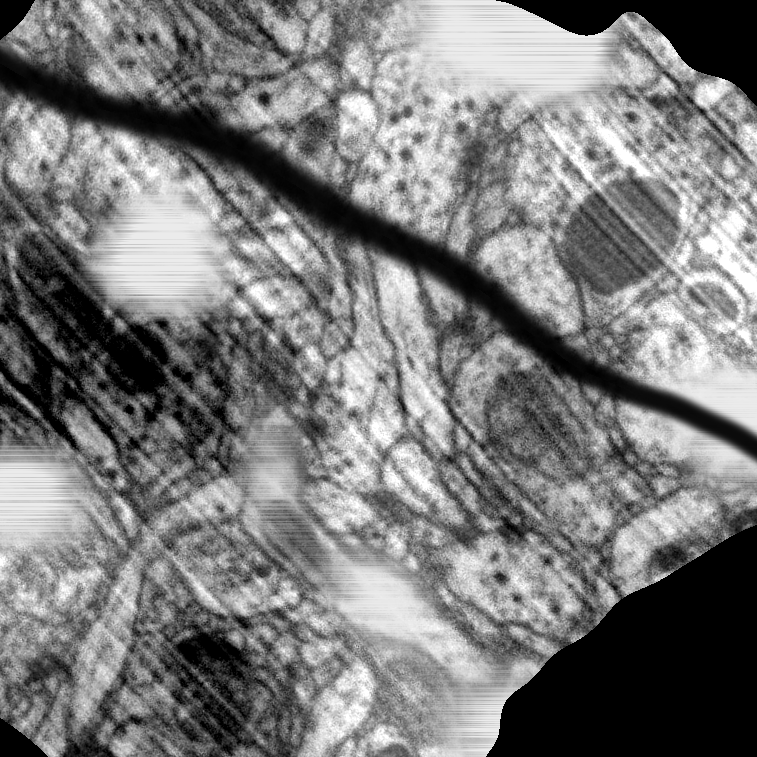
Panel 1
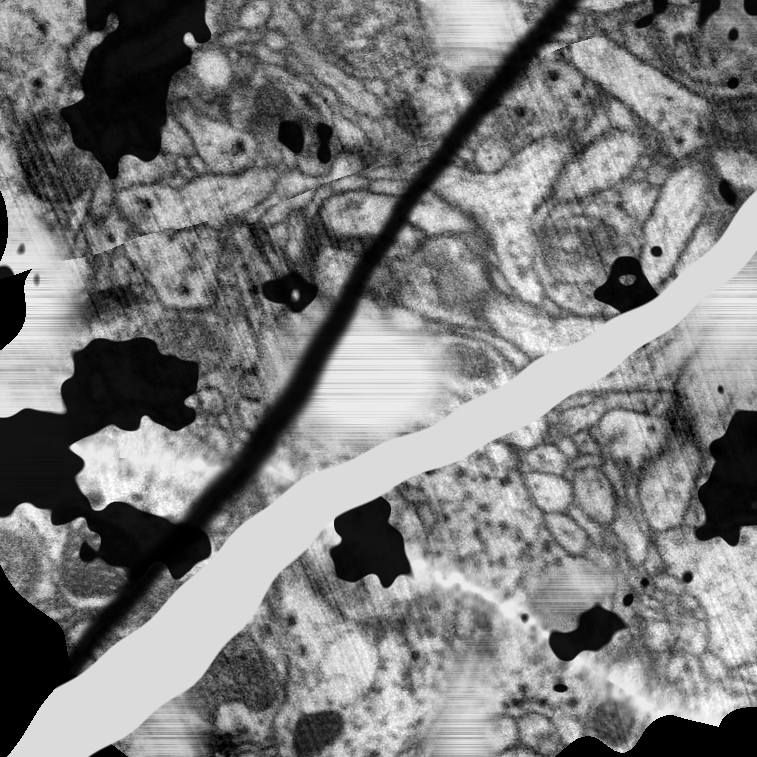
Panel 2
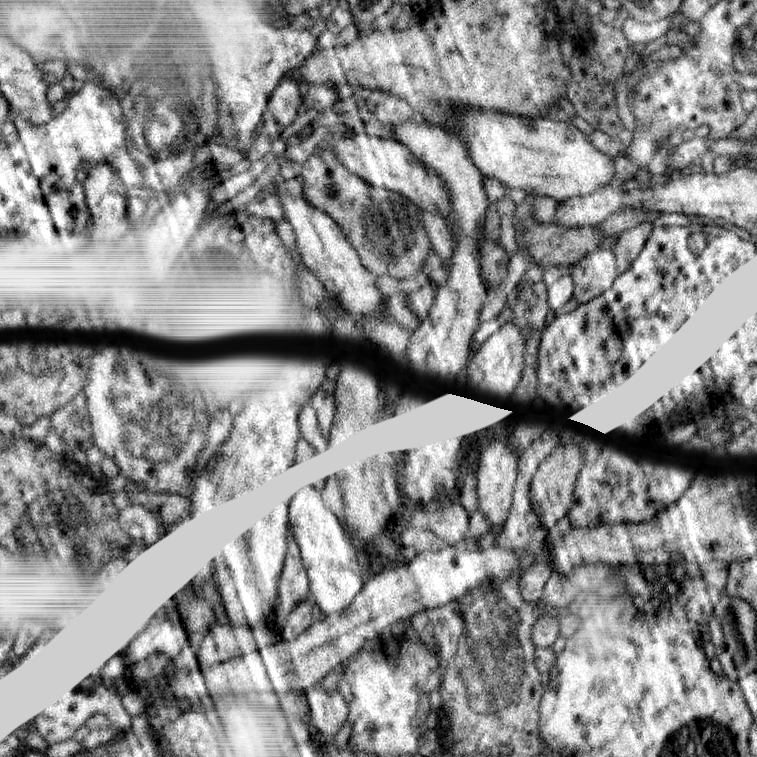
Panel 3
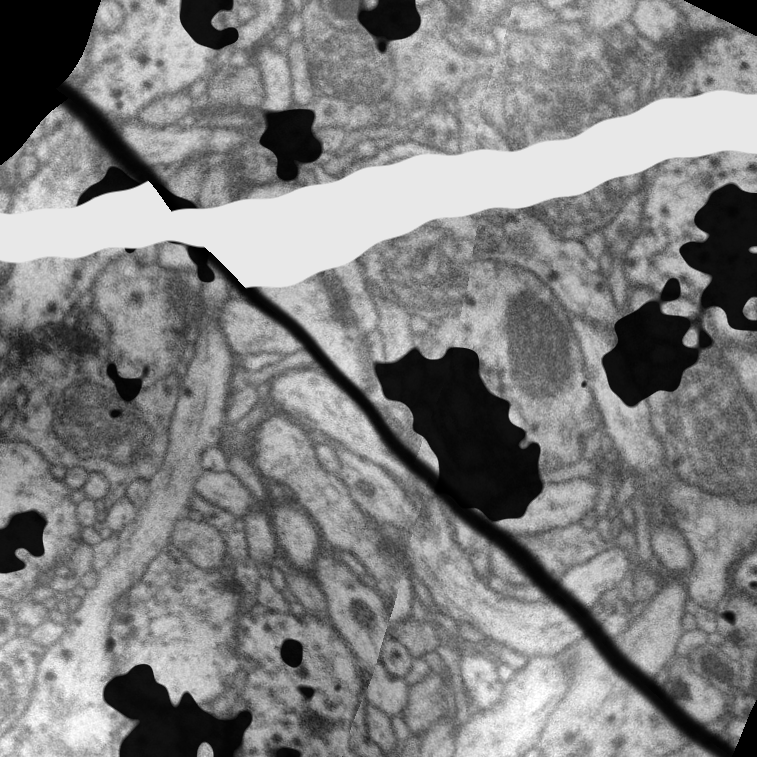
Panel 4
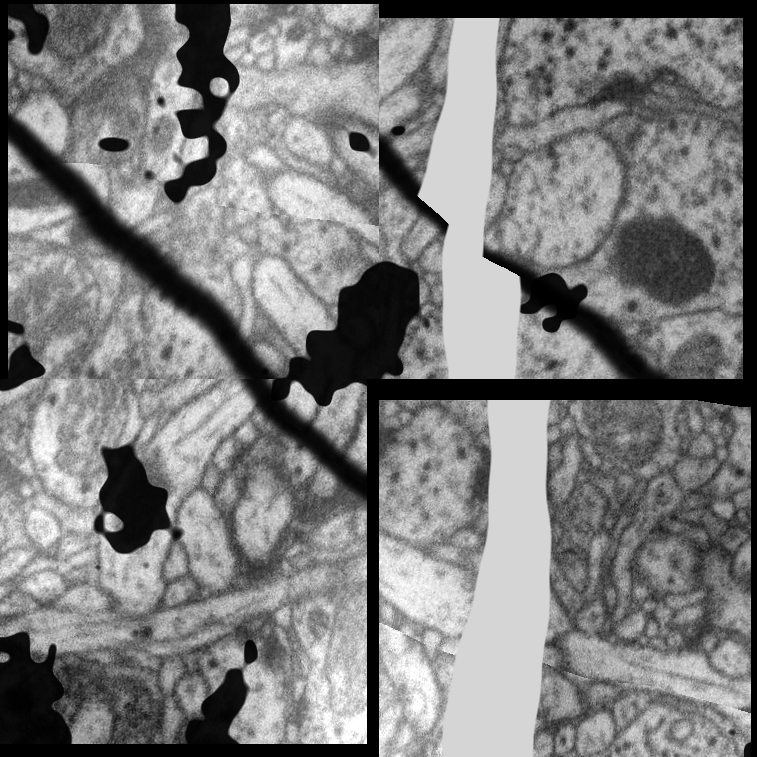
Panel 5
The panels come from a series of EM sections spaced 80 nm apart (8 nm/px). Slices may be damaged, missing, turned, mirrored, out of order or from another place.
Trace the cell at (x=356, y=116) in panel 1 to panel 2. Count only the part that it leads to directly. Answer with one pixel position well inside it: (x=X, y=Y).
(x=553, y=494)

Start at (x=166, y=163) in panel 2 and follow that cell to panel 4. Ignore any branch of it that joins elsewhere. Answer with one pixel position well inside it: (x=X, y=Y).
(x=176, y=254)

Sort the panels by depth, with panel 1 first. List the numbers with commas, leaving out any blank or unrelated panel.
1, 5, 3, 4, 2

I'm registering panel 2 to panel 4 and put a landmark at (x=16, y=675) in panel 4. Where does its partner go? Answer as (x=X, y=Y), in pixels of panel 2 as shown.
(x=255, y=644)

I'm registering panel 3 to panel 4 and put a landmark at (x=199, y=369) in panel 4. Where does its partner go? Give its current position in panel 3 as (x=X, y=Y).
(x=398, y=607)

